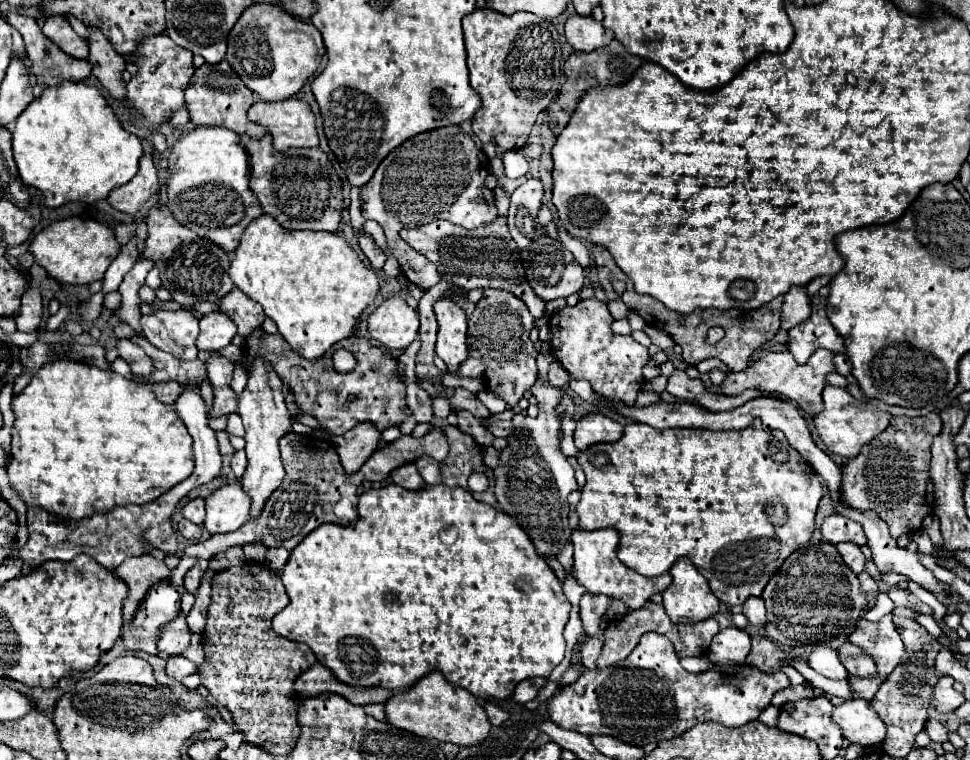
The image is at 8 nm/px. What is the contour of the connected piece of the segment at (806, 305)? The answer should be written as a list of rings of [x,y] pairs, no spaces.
[[[792,287],[784,295],[782,305],[782,329],[788,331],[796,327],[798,323],[806,321],[810,315],[810,297],[806,293],[806,287]]]

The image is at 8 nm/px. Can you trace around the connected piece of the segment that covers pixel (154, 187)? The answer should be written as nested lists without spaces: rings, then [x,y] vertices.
[[[144,153],[144,157],[140,159],[140,169],[136,177],[126,185],[116,187],[110,193],[108,203],[118,211],[130,213],[132,217],[136,217],[142,203],[148,201],[150,195],[156,193],[158,189],[160,189],[160,181],[158,181],[158,171],[152,163],[152,155]]]

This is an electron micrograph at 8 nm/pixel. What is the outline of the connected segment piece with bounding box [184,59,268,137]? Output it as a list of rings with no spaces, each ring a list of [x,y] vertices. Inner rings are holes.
[[[220,61],[218,65],[204,63],[200,69],[194,71],[186,93],[186,109],[190,113],[190,121],[194,125],[220,125],[226,127],[238,135],[250,135],[250,137],[264,137],[268,131],[252,121],[248,121],[246,111],[256,101],[256,95],[240,81],[240,77],[234,73],[234,69],[228,65],[228,61]]]

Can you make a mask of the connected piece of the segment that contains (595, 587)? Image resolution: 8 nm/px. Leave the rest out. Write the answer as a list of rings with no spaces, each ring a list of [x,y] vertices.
[[[598,529],[598,531],[580,531],[572,533],[574,545],[574,563],[576,563],[576,579],[580,585],[586,587],[590,593],[602,593],[612,599],[620,599],[626,603],[628,609],[640,609],[654,593],[662,593],[670,583],[672,577],[668,573],[658,577],[644,577],[634,569],[628,569],[616,555],[618,547],[618,533],[614,529]]]

